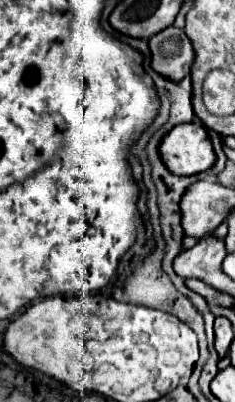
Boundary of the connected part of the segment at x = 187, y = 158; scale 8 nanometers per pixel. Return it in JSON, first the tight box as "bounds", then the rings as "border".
{"bounds":[158,121,216,175],"border":[[[198,121],[174,125],[160,141],[158,151],[170,173],[178,175],[202,173],[216,161],[208,133]]]}

